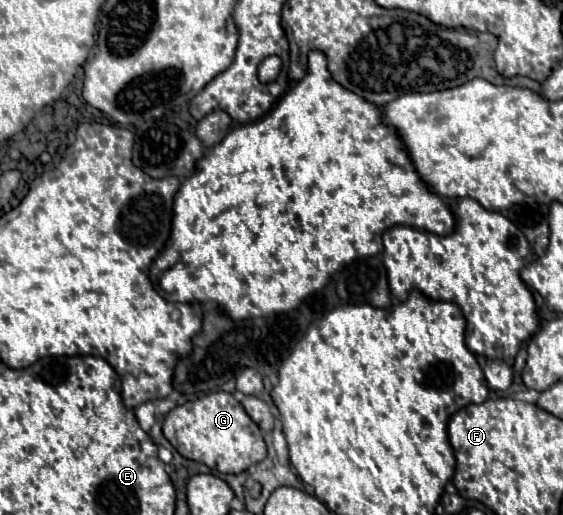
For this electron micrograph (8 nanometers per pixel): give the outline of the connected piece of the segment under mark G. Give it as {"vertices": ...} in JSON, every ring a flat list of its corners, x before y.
{"vertices":[[216,391,172,409,162,425,164,437,186,459,204,463,218,473,242,473,266,457,266,443,258,425,246,415,244,407,226,391]]}

